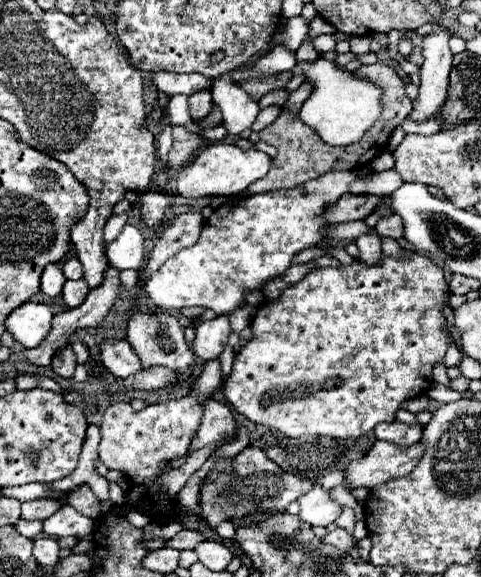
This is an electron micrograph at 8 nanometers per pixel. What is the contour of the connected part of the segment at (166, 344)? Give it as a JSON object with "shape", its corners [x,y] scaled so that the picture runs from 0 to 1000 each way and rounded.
{"shape":[[[283,541],[270,558],[266,558],[266,582],[262,589],[295,624],[304,638],[312,634],[345,634],[370,648],[370,662],[362,669],[378,669],[399,655],[399,634],[403,634],[403,610],[395,596],[383,589],[383,568],[370,562],[370,555],[349,544],[349,541],[328,541],[328,544],[304,544],[304,541]]]}

